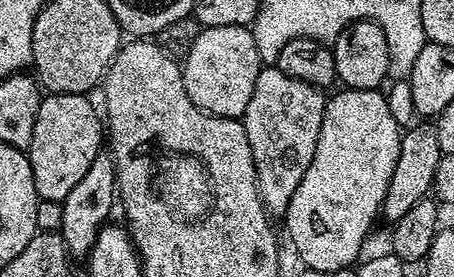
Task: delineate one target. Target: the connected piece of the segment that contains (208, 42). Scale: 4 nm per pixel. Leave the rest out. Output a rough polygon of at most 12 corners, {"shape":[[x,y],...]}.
{"shape":[[246,26],[200,29],[183,59],[194,106],[240,119],[262,70]]}

